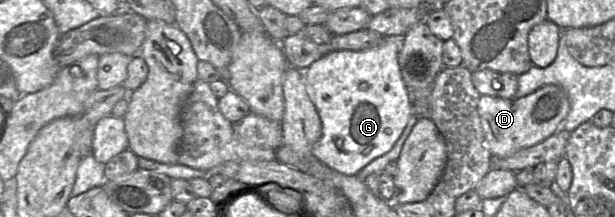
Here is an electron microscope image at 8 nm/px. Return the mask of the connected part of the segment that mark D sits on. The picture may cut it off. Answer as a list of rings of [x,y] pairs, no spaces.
[[[545,85],[519,99],[503,99],[481,95],[477,112],[484,133],[485,145],[493,157],[504,158],[518,150],[534,146],[554,133],[570,111],[570,100],[558,85]]]

